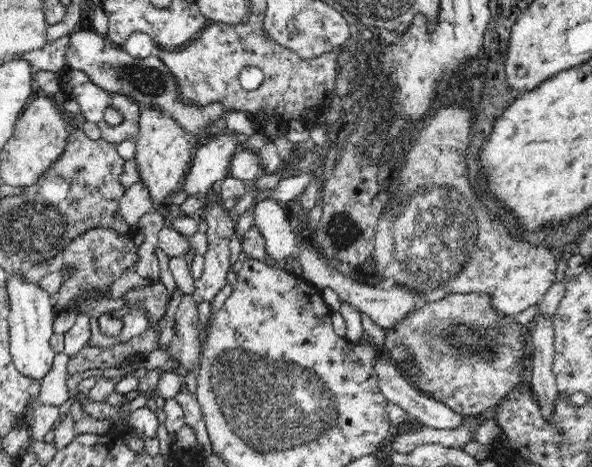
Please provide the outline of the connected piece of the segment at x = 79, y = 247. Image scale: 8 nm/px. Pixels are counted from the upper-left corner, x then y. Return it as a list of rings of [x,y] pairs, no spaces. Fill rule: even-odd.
[[[103,226],[93,227],[89,232],[73,238],[62,251],[64,265],[72,269],[72,274],[63,282],[61,289],[55,295],[54,305],[60,310],[66,309],[67,305],[77,297],[85,297],[109,289],[110,285],[129,267],[135,265],[135,261],[139,259],[137,249],[132,237],[123,236],[117,233],[117,230]]]

